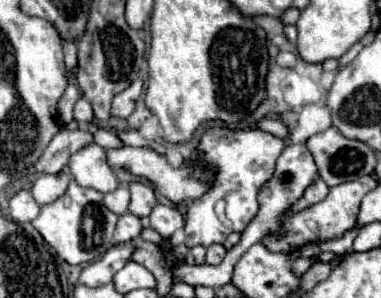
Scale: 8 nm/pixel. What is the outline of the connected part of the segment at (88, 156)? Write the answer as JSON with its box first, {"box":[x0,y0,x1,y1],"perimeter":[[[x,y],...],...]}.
{"box":[68,143,120,193],"perimeter":[[[96,143],[74,153],[68,165],[74,181],[82,187],[92,187],[102,193],[110,193],[120,187],[118,177],[106,163],[106,151]]]}

